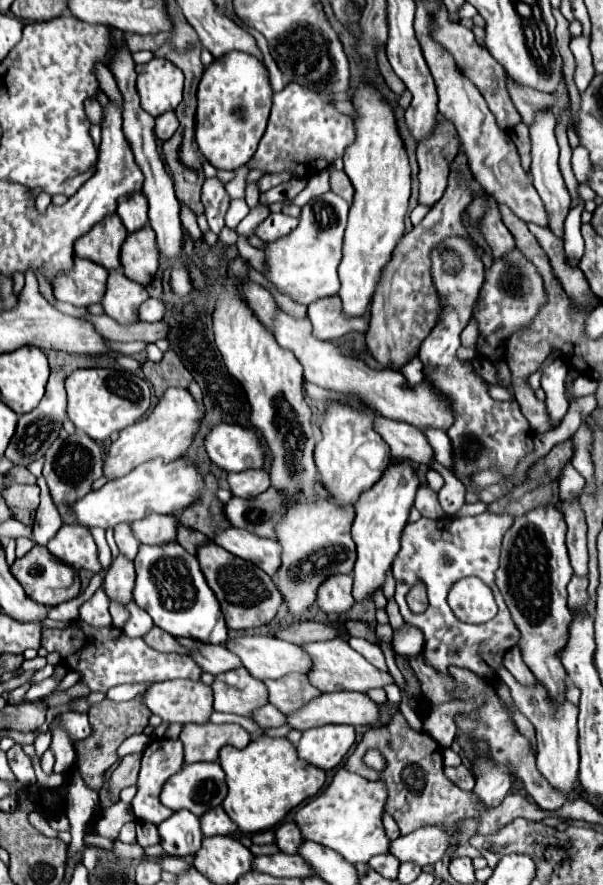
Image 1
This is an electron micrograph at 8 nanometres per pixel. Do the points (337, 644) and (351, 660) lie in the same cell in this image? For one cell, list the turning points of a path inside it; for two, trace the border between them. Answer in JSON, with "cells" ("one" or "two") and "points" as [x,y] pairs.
{"cells":"one","points":[[343,652]]}

